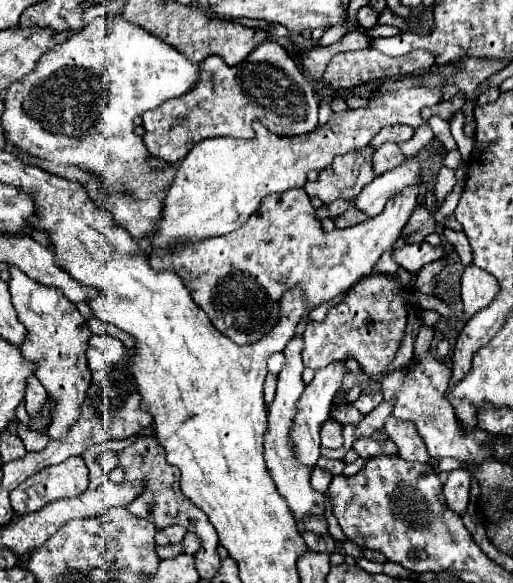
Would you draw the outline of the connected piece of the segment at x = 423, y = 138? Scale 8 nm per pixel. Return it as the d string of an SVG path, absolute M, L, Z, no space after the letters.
M424 123L424 125L420 125L420 127L414 131L414 135L412 135L408 141L404 141L404 143L400 145L400 149L402 149L402 153L404 153L406 157L414 157L414 155L418 155L424 147L428 147L432 141L434 141L434 133L432 133L430 125Z

